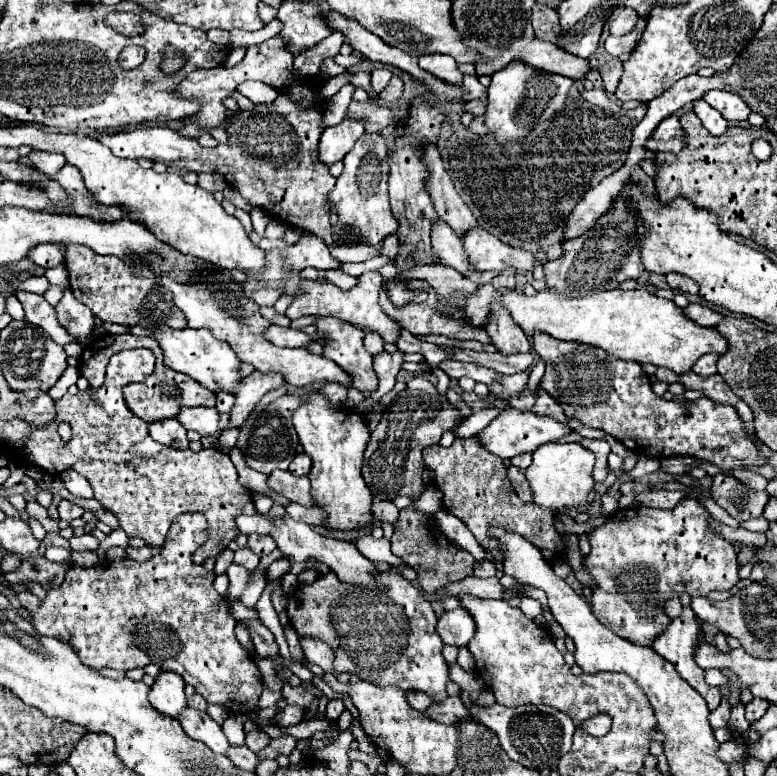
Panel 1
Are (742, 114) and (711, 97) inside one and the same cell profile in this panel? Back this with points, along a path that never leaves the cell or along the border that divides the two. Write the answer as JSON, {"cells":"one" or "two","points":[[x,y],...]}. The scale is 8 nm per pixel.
{"cells":"one","points":[[738,112],[730,101]]}

